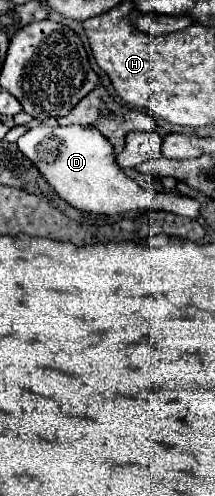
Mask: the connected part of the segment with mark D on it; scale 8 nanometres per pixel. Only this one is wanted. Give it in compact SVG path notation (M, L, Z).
M37 125L17 139L17 147L47 177L59 197L81 211L115 215L133 209L163 209L189 219L195 219L199 215L197 199L175 193L147 193L133 179L129 179L115 163L111 143L93 125Z

